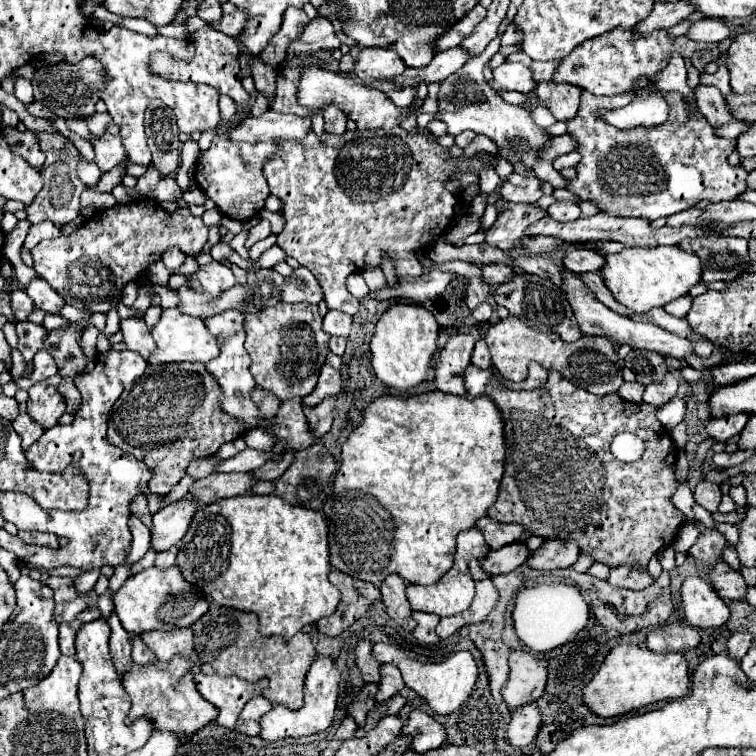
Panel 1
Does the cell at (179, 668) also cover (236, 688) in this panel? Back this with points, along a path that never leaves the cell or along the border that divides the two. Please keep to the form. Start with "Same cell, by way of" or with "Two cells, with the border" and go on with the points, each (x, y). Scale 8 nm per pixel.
Two cells, with the border (194, 666), (194, 670), (192, 670), (194, 686), (196, 686), (198, 694), (201, 694), (203, 699), (217, 707), (218, 717), (216, 722)

